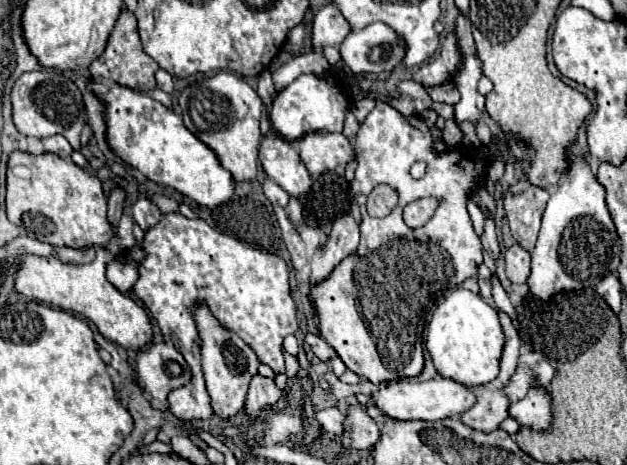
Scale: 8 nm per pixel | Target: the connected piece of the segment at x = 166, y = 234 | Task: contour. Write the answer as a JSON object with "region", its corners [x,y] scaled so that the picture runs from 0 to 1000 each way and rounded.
{"region":[[[282,458],[260,462],[254,484],[234,497],[228,535],[234,540],[234,557],[225,561],[222,600],[212,617],[212,630],[228,647],[228,656],[250,686],[263,733],[276,738],[279,748],[287,755],[306,804],[305,824],[298,824],[285,837],[276,837],[266,854],[270,880],[276,884],[276,892],[282,892],[285,901],[295,901],[295,905],[333,901],[340,892],[337,854],[333,854],[333,845],[324,845],[330,837],[321,791],[317,744],[321,733],[314,729],[314,708],[311,708],[308,682],[301,677],[301,660],[314,643],[327,643],[333,652],[333,665],[340,669],[340,677],[346,686],[352,686],[352,695],[359,695],[359,703],[375,712],[410,759],[410,768],[419,781],[426,781],[439,802],[455,798],[448,738],[451,738],[455,720],[474,712],[474,686],[470,686],[470,647],[467,647],[464,622],[461,622],[461,578],[458,578],[458,566],[445,548],[404,535],[404,531],[378,518],[375,510],[365,510],[365,505],[356,505],[356,501],[337,492],[324,471],[298,471]]]}

